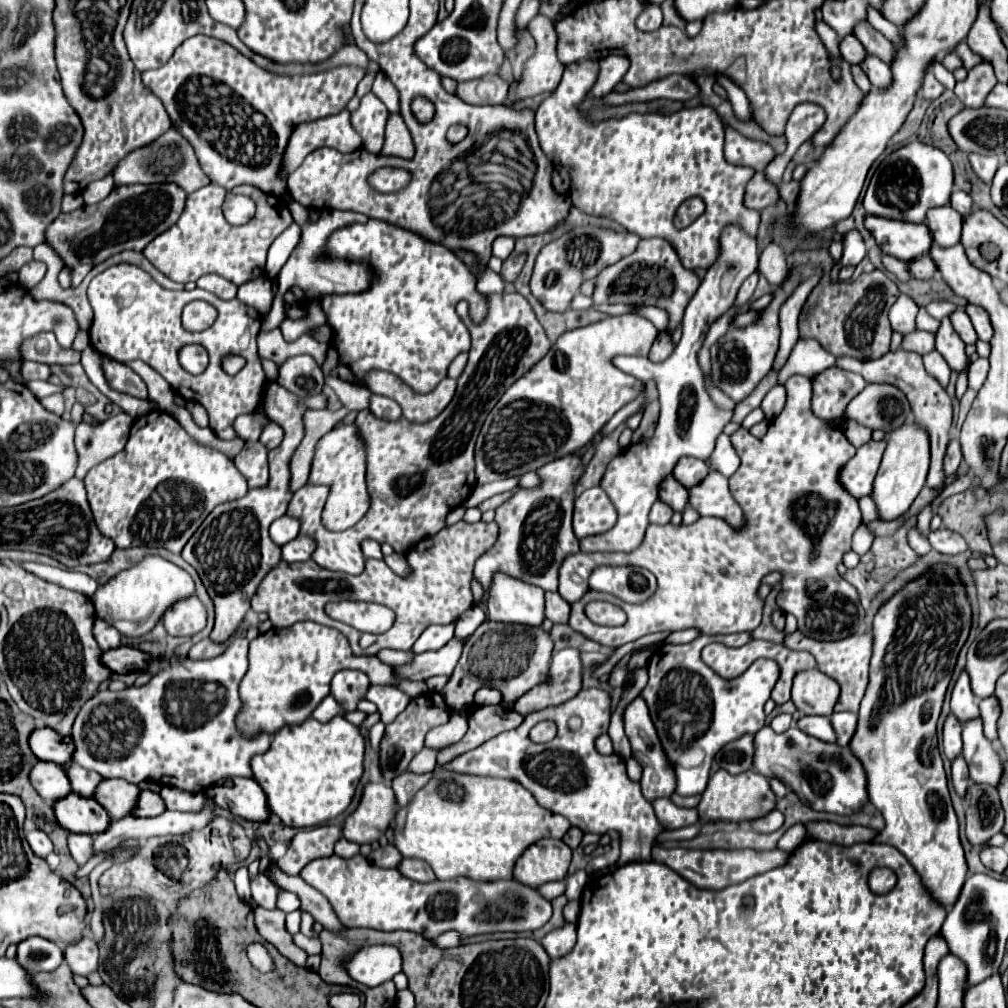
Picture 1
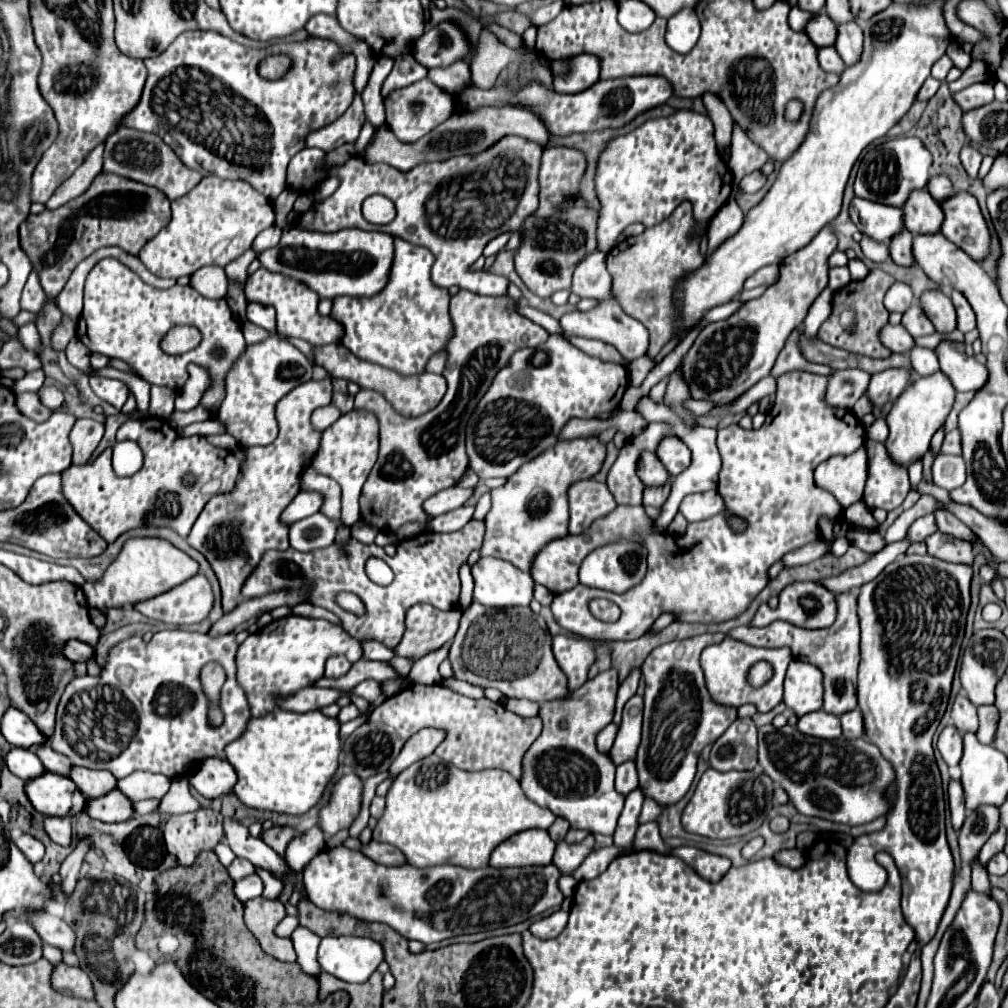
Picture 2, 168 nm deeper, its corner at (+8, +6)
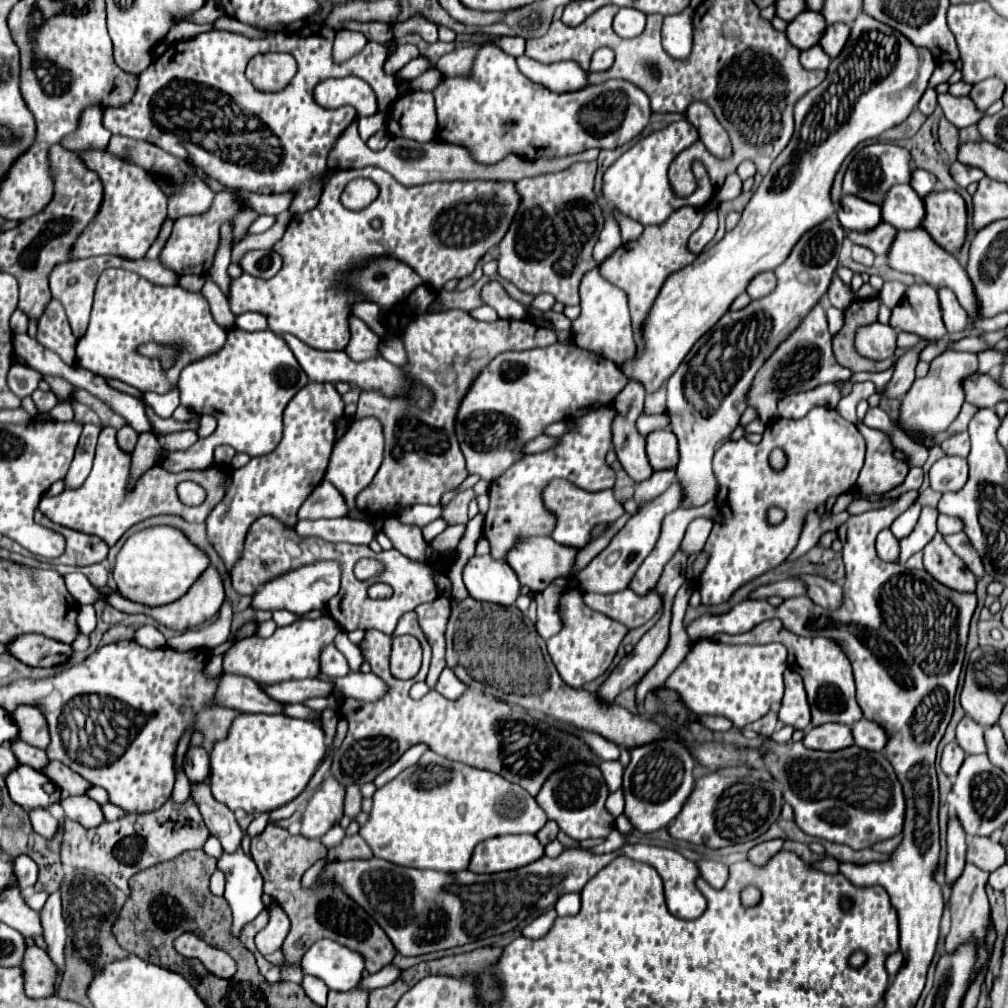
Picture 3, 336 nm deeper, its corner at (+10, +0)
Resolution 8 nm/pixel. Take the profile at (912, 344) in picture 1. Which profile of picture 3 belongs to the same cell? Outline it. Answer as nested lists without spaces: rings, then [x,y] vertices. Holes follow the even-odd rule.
[[[868,324],[856,332],[856,352],[870,360],[886,360],[894,356],[898,332],[888,324]]]

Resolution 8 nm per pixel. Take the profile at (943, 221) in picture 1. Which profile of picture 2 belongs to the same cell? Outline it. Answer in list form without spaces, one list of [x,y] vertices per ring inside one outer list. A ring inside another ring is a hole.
[[[914,190],[904,206],[904,226],[912,234],[938,234],[942,228],[942,208],[930,192]]]

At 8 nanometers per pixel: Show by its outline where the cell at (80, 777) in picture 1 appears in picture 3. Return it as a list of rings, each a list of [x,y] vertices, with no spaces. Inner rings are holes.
[[[14,740],[14,742],[10,744],[10,748],[12,748],[12,752],[14,752],[14,756],[16,756],[16,760],[18,760],[20,764],[32,766],[32,768],[36,768],[36,770],[42,770],[42,768],[48,764],[48,756],[46,756],[44,750],[34,748],[34,746],[30,746],[30,744],[24,744],[22,740]]]

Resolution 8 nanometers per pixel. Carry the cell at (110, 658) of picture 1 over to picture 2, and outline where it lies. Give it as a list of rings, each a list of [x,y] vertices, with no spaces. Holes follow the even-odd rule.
[[[70,640],[64,646],[64,656],[72,662],[88,662],[90,658],[96,656],[96,650],[90,644],[84,644],[80,640]]]

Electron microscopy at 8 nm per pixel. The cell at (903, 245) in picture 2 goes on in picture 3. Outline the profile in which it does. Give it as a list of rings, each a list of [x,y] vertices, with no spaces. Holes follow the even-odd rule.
[[[880,224],[880,228],[874,228],[872,232],[850,232],[848,238],[858,244],[858,246],[866,246],[870,248],[876,256],[886,256],[888,248],[892,244],[896,236],[896,228],[892,228],[890,224]]]

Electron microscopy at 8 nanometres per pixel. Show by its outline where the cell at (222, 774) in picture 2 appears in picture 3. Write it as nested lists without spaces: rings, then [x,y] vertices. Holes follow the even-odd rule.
[[[190,746],[184,756],[184,770],[190,782],[208,780],[208,772],[210,772],[208,752],[202,746]]]

